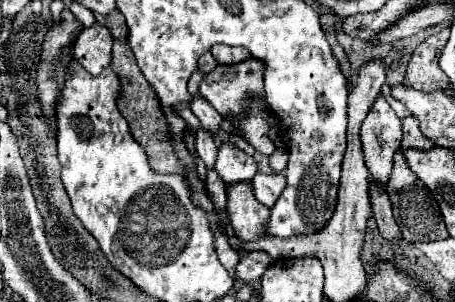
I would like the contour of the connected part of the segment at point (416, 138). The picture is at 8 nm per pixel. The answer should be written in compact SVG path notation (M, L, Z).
M413 116L403 118L403 142L401 150L405 148L419 148L419 150L431 150L433 144L419 132L419 120Z

